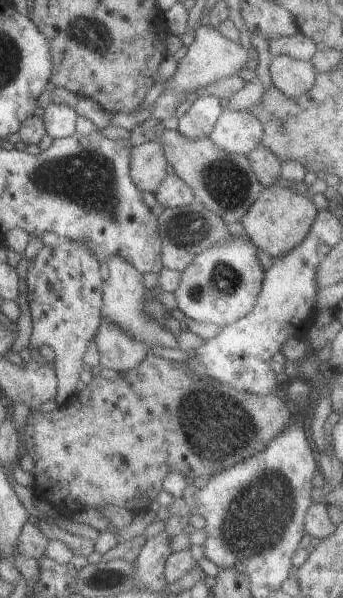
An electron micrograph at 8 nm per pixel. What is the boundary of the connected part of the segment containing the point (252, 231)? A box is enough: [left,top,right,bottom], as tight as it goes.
[239,183,316,258]

